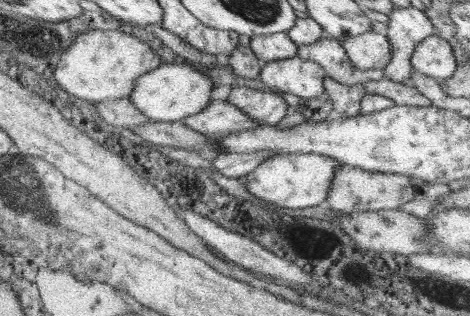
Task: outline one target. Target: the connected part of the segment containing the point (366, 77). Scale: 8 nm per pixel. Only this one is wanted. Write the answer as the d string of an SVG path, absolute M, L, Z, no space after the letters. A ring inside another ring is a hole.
M326 36L312 44L298 47L298 57L316 62L325 74L345 85L386 78L383 69L358 69L352 65L343 44Z

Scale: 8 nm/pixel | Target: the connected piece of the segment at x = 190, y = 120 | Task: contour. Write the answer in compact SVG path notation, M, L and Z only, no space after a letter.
M211 99L209 105L202 112L189 116L183 122L188 128L202 134L212 134L215 138L256 128L260 125L258 121L251 119L245 112L227 100L215 99Z

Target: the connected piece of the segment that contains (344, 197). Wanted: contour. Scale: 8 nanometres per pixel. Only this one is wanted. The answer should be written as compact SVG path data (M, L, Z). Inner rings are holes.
M342 164L337 168L331 188L329 188L326 207L339 213L398 209L402 204L406 204L414 198L415 188L416 186L412 185L411 177L404 173L365 171L358 167Z

